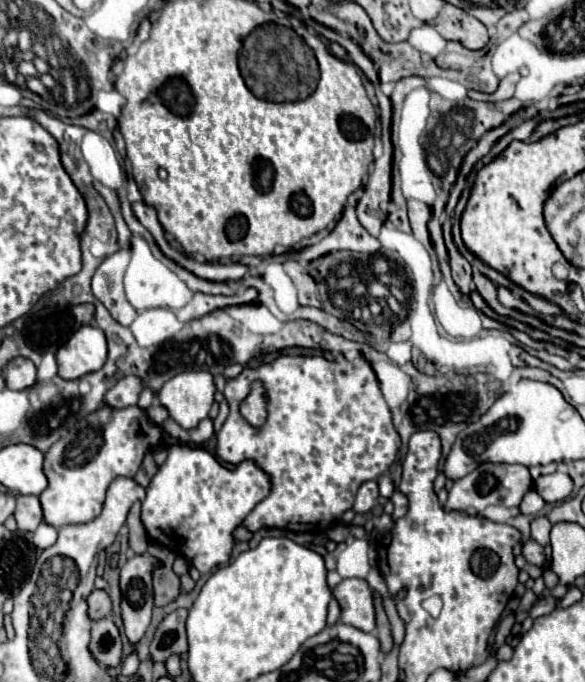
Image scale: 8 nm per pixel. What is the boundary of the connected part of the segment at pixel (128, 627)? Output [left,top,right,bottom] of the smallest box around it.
[121,555,155,645]

